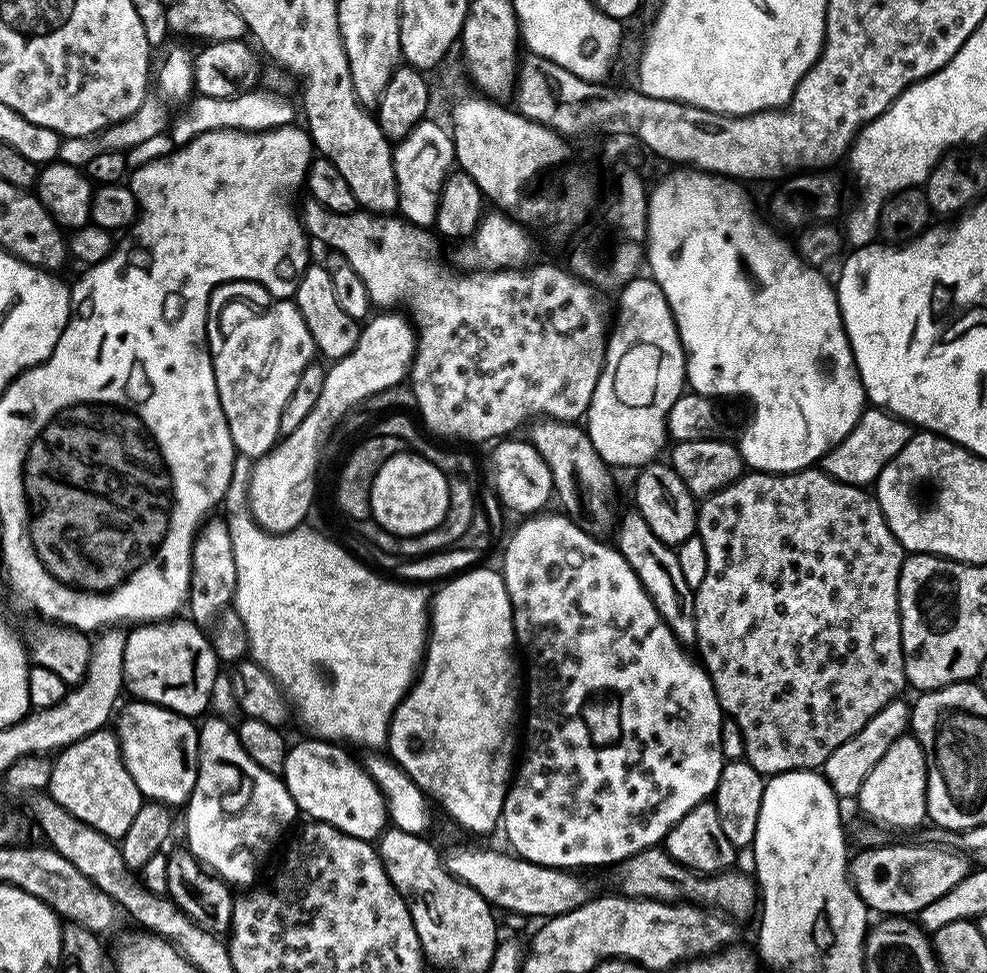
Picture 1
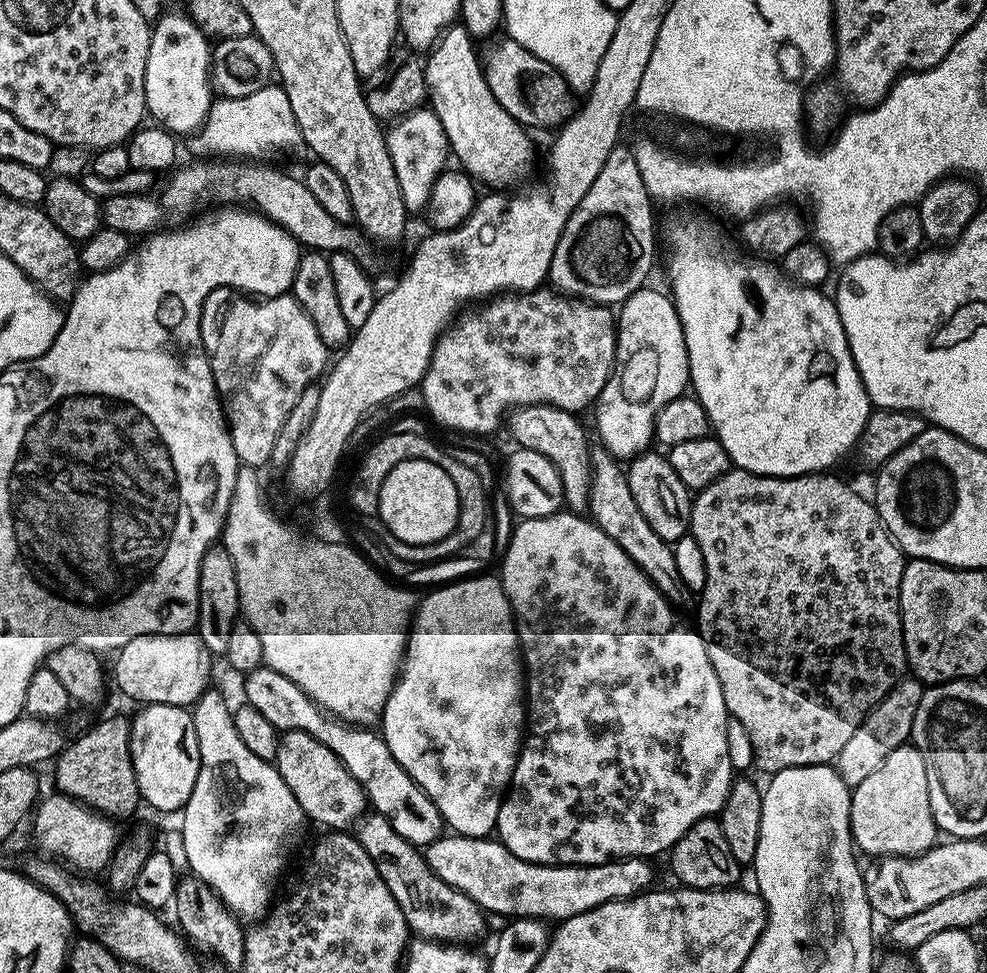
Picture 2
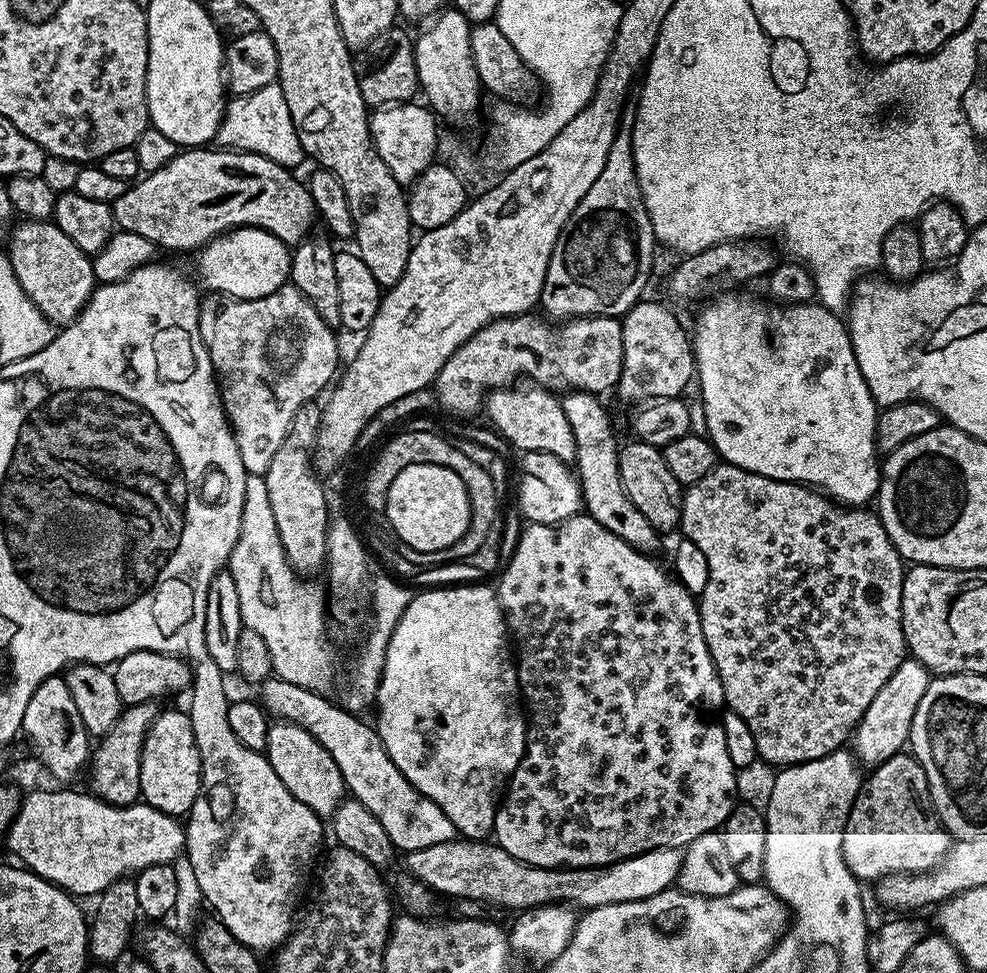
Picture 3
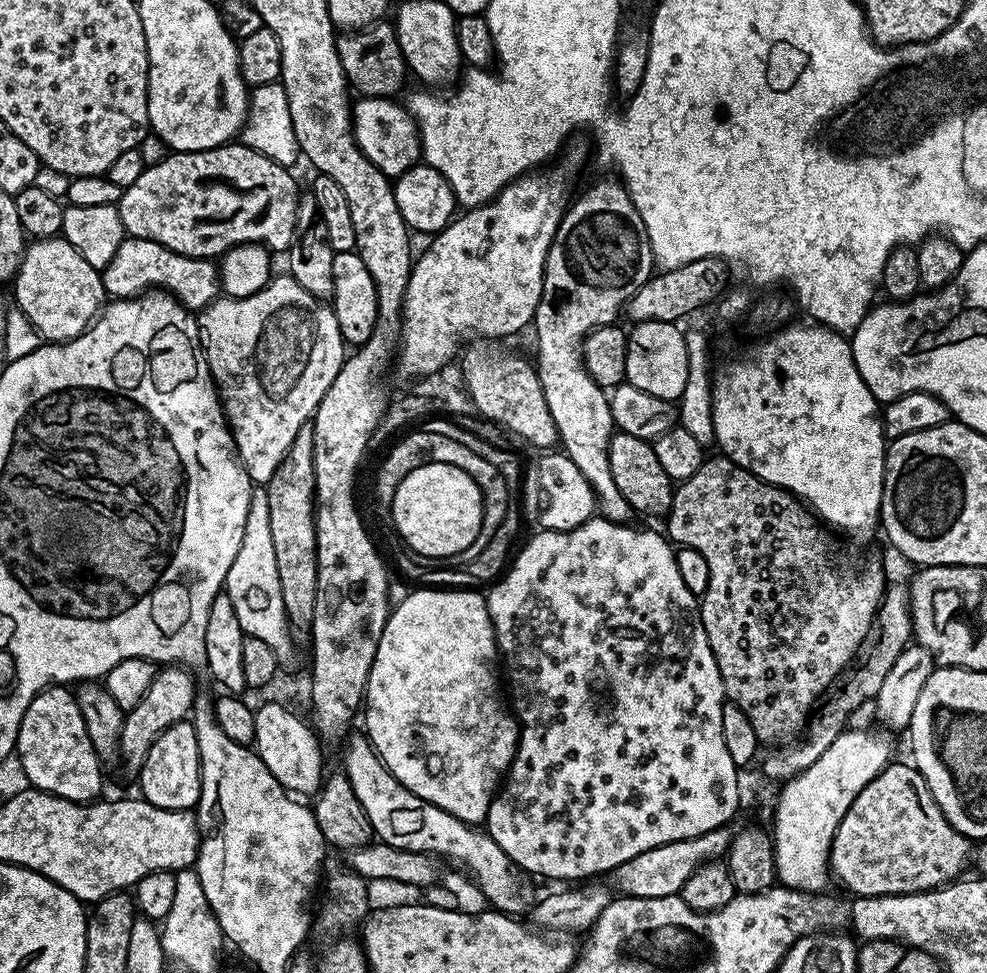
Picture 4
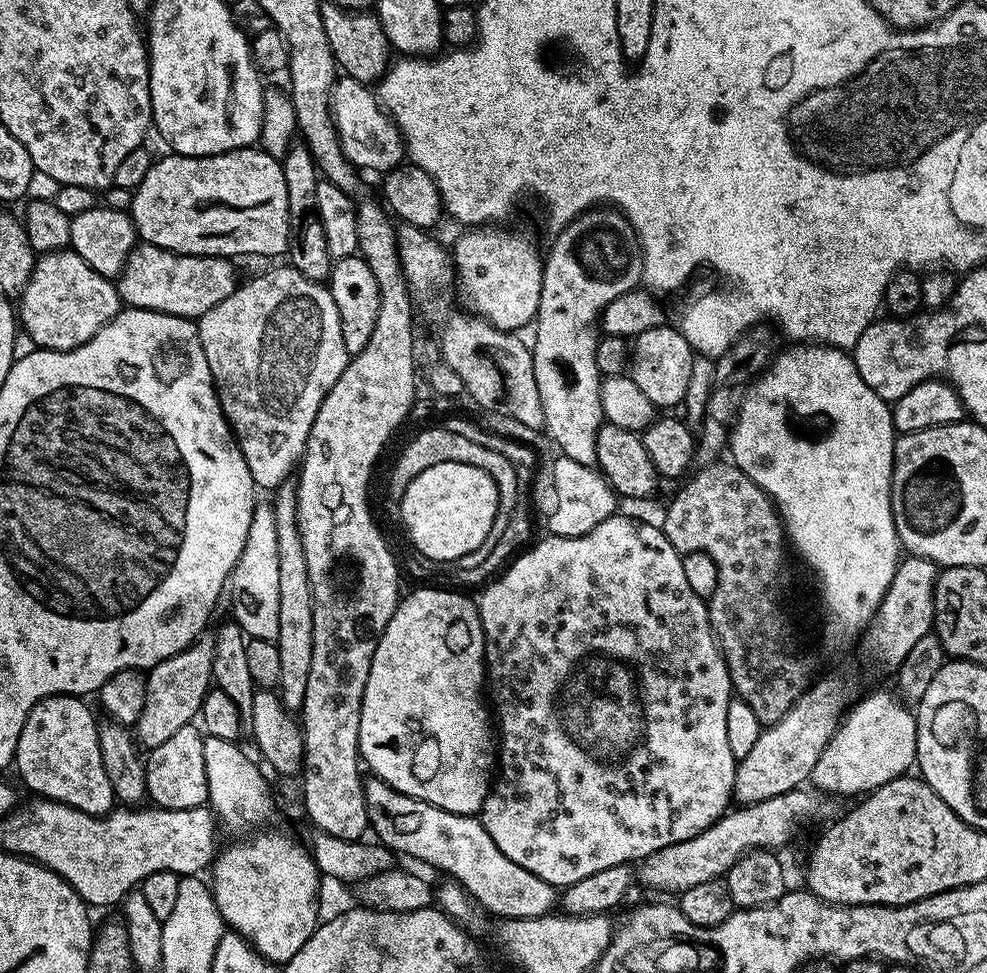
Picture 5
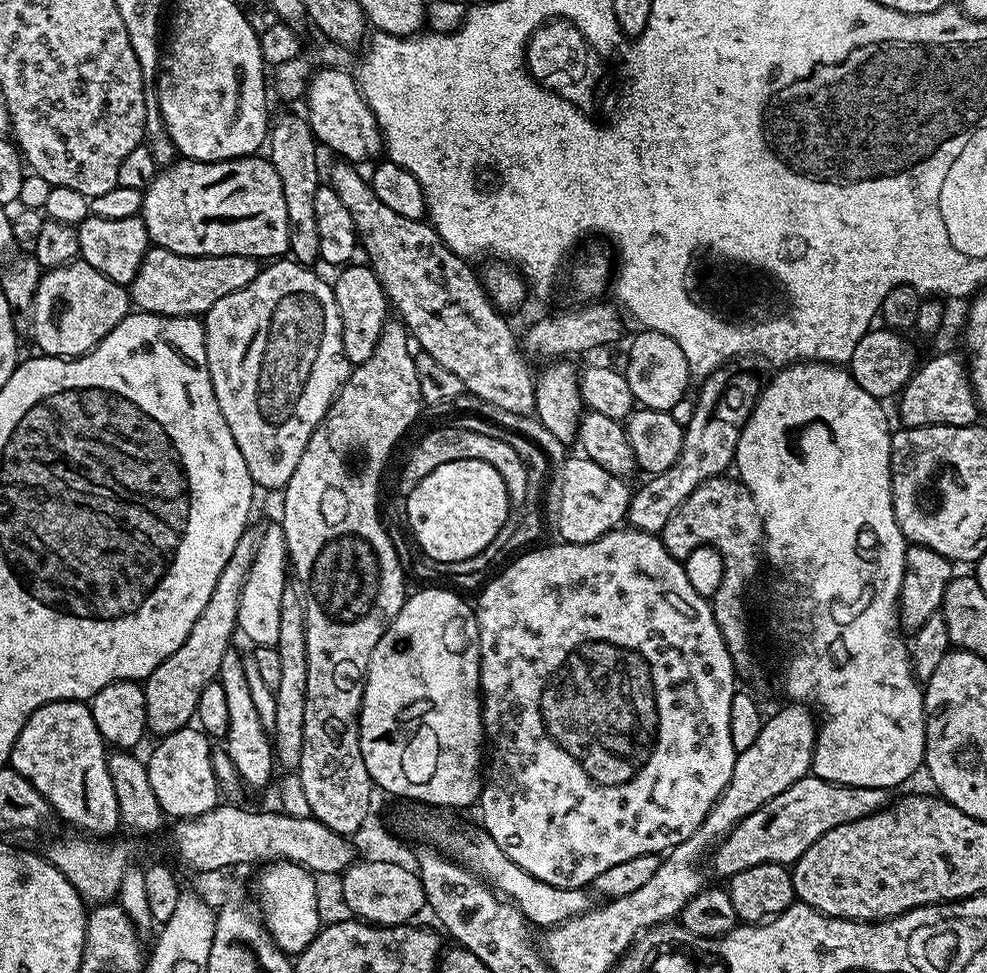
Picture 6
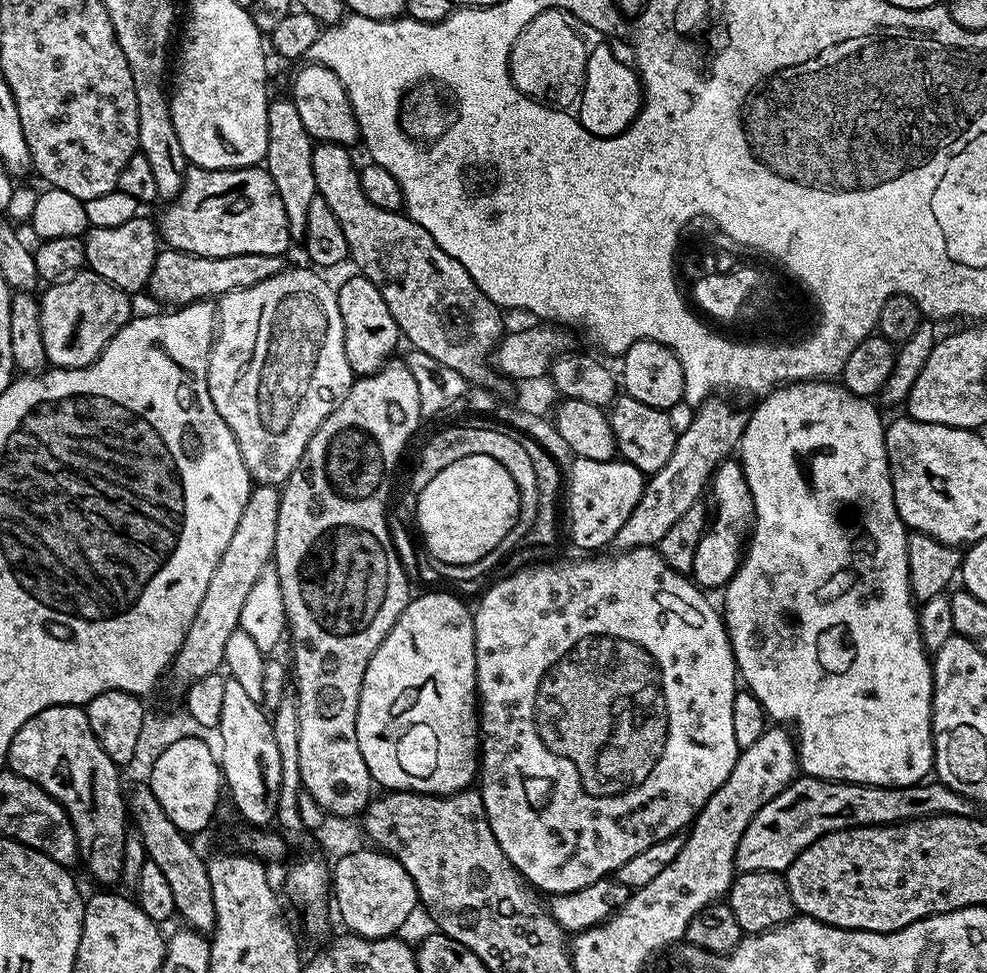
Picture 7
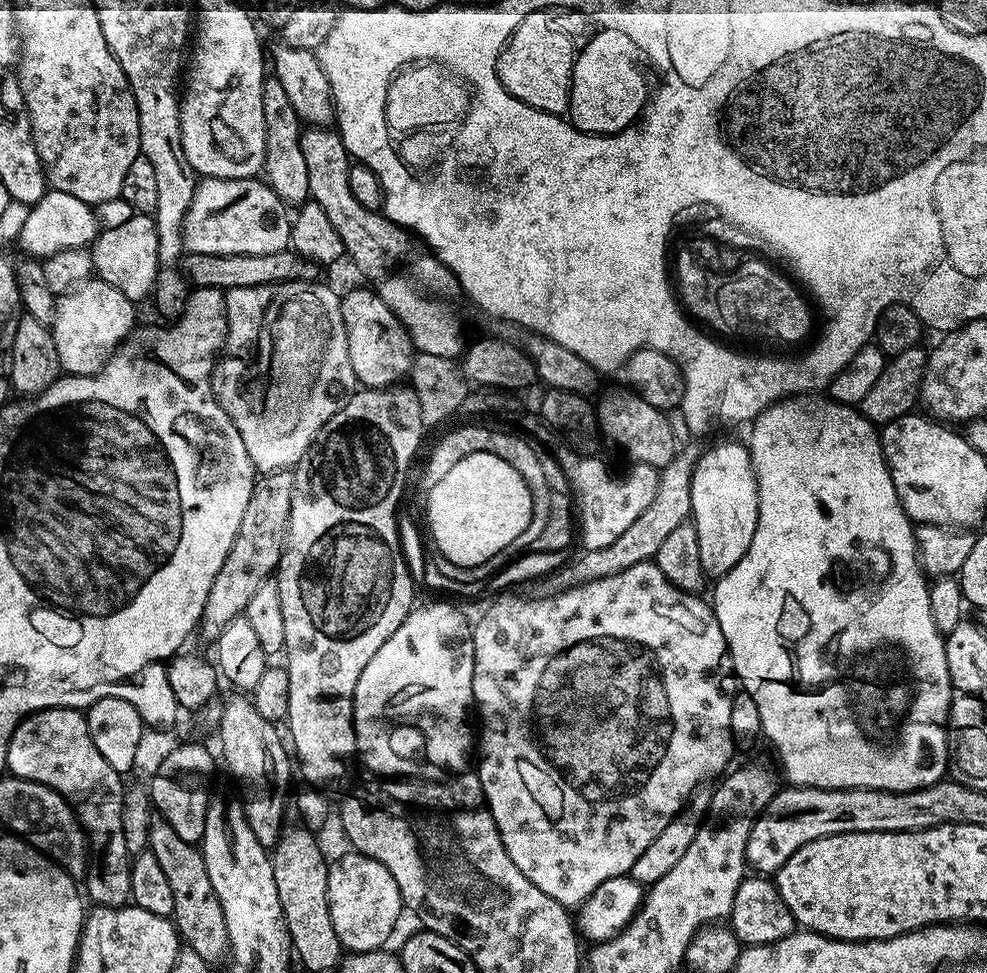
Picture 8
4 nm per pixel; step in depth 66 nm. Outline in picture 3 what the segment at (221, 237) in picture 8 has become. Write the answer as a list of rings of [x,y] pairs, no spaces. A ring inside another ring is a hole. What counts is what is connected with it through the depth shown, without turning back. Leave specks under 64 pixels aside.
[[[201,146],[199,148],[190,148],[181,151],[170,162],[166,162],[164,168],[159,168],[153,172],[141,175],[135,182],[129,183],[124,189],[121,196],[115,197],[111,201],[112,219],[115,227],[122,232],[130,234],[142,234],[142,238],[146,238],[150,243],[159,246],[161,249],[173,248],[176,252],[188,252],[199,250],[208,244],[215,236],[221,236],[224,232],[231,232],[233,228],[261,228],[267,232],[273,232],[275,236],[282,241],[283,244],[295,246],[313,231],[312,220],[317,219],[316,207],[308,193],[307,183],[295,180],[293,173],[289,169],[278,166],[278,162],[270,162],[270,158],[266,158],[262,154],[254,154],[250,152],[221,150],[216,146]]]

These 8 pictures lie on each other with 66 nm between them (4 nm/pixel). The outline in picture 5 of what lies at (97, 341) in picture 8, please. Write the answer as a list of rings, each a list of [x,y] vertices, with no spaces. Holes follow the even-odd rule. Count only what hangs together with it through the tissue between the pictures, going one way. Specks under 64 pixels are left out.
[[[65,250],[62,252],[45,252],[39,257],[34,266],[34,270],[30,274],[30,282],[26,282],[26,290],[18,298],[18,324],[21,329],[29,336],[37,349],[47,350],[50,352],[69,352],[71,348],[82,346],[86,342],[90,342],[90,338],[94,338],[94,334],[98,334],[98,330],[102,330],[102,326],[106,326],[110,321],[117,319],[122,312],[122,301],[115,283],[109,277],[98,274],[98,270],[94,270],[90,266],[86,266],[86,262],[82,262],[82,258],[76,252]]]

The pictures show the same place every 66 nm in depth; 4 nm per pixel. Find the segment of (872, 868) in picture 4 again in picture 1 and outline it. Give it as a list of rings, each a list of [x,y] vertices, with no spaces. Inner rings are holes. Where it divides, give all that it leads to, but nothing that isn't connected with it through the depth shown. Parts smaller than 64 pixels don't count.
[[[899,736],[890,746],[890,750],[886,750],[886,754],[878,758],[874,770],[870,770],[870,774],[866,774],[866,782],[862,782],[858,803],[864,811],[863,819],[884,830],[897,828],[900,832],[908,832],[928,820],[928,755],[924,753],[924,748],[916,741],[915,736]]]

